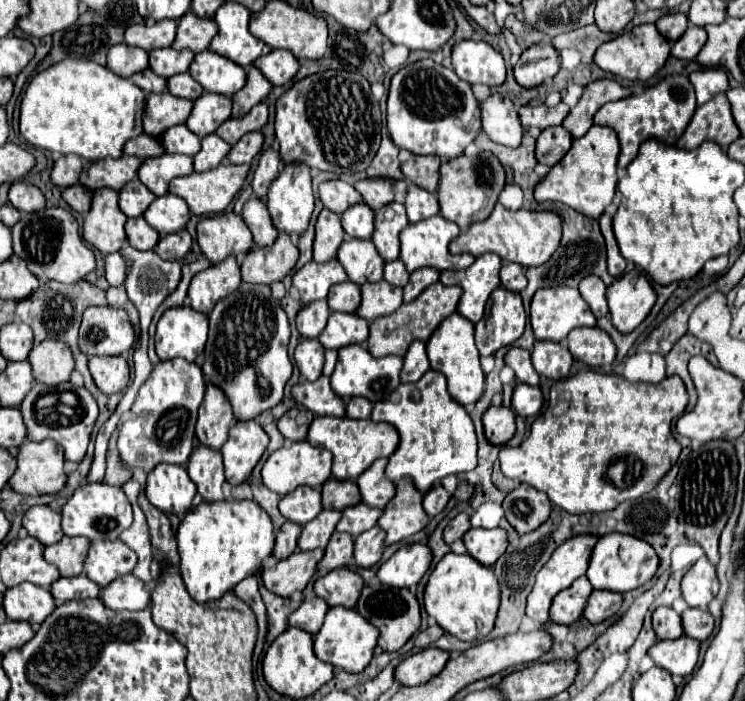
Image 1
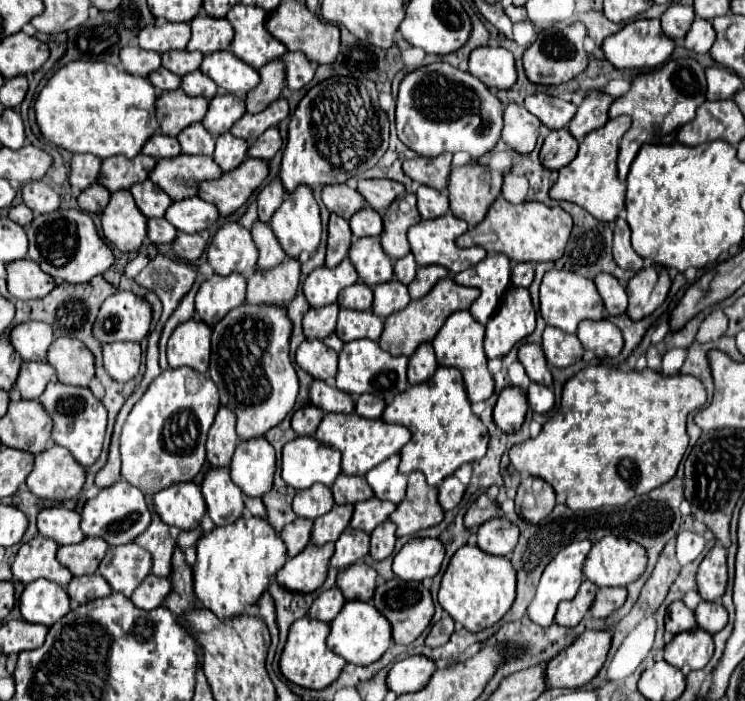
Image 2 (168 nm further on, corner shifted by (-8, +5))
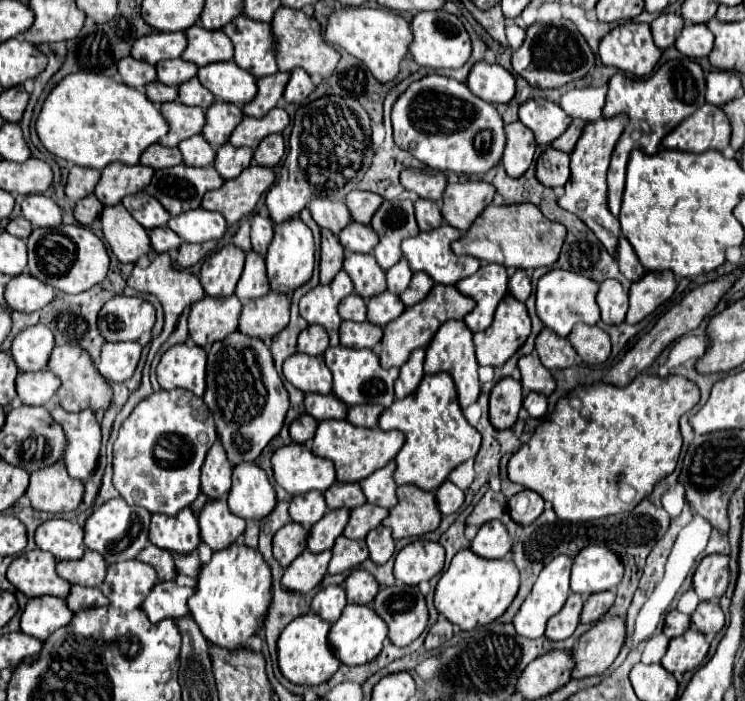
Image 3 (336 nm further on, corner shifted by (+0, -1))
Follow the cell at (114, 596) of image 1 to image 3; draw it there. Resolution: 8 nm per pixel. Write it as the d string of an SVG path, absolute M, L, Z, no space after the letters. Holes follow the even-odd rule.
M163 581L153 585L149 595L145 597L141 609L153 623L161 619L175 619L189 613L187 599L191 597L193 587L179 587L175 581Z

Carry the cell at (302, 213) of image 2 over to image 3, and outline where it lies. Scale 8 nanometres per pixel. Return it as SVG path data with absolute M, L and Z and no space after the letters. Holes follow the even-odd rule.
M291 217L287 221L273 225L273 239L267 249L267 277L271 289L291 295L299 285L309 281L315 263L315 243L311 229L301 221L301 217Z

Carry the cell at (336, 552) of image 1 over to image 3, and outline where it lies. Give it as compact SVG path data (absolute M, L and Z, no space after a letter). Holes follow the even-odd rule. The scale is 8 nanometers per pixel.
M345 535L337 537L335 547L333 547L333 557L329 563L329 573L345 573L351 571L353 567L361 565L365 559L369 557L367 545L365 541L355 541L355 539L347 539Z

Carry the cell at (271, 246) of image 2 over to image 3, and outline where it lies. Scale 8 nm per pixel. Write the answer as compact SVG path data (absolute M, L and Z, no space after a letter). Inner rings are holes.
M249 251L243 275L237 283L235 295L241 299L241 303L247 303L249 299L263 297L267 291L269 291L269 279L267 279L267 269L265 269L263 255L259 255L255 251Z

